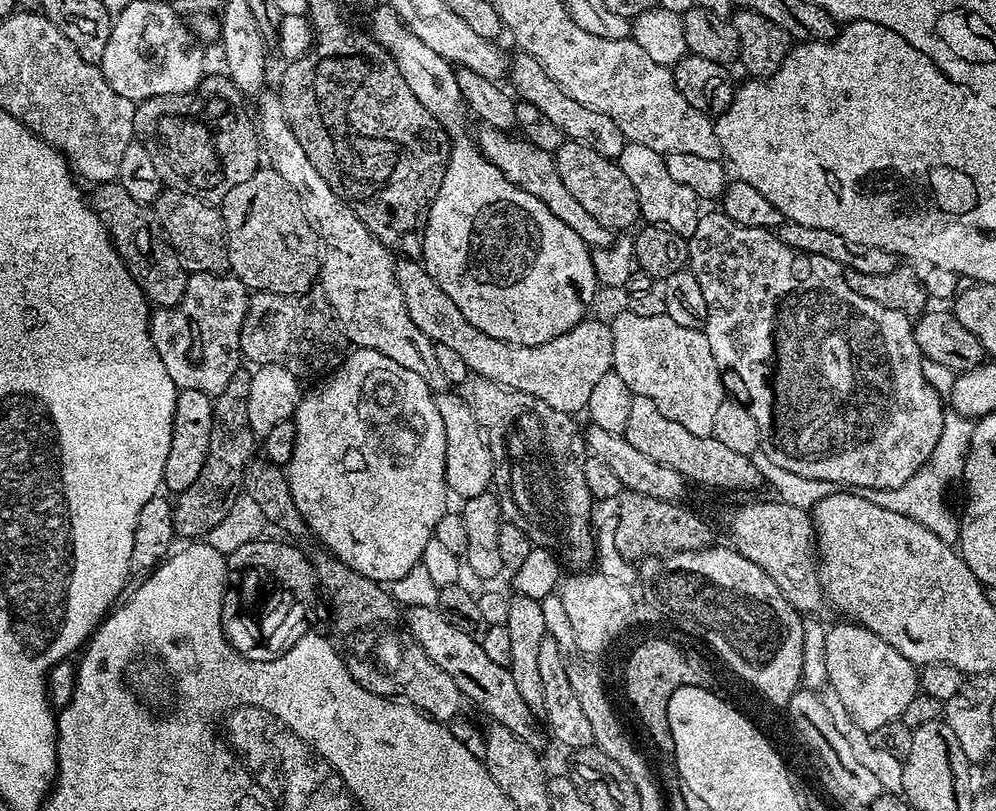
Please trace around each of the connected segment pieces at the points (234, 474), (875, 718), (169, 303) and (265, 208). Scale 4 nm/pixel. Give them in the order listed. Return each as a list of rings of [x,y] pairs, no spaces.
[[[241,370],[226,382],[226,390],[222,390],[212,401],[214,410],[214,426],[210,434],[210,450],[206,454],[206,462],[202,466],[202,474],[198,474],[198,479],[194,486],[190,486],[185,492],[179,493],[175,497],[172,506],[172,525],[176,531],[177,537],[192,536],[188,538],[204,538],[226,514],[230,514],[230,506],[237,496],[241,495],[244,486],[244,471],[248,469],[249,464],[254,459],[254,453],[258,448],[258,438],[250,430],[250,422],[246,414],[246,398],[250,398],[250,382],[252,381],[252,372]]]
[[[855,622],[844,623],[848,624],[831,625],[826,634],[827,687],[842,698],[846,714],[857,726],[872,733],[886,722],[899,720],[910,698],[918,694],[918,668],[870,629]]]
[[[119,182],[97,185],[94,191],[90,203],[111,236],[116,253],[123,258],[126,270],[130,270],[144,295],[156,308],[172,308],[182,302],[190,273],[169,244],[155,211],[147,204],[135,202]]]
[[[271,166],[257,168],[246,182],[234,186],[234,190],[224,196],[222,211],[228,235],[228,268],[245,288],[283,296],[303,296],[313,291],[320,274],[320,240],[306,218],[306,210],[302,210],[302,198],[294,194],[294,189],[282,179],[282,174],[275,172]]]

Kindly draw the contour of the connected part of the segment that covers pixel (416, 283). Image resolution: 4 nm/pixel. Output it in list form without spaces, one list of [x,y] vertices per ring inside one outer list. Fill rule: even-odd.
[[[400,258],[396,260],[396,280],[400,283],[400,289],[404,291],[406,298],[406,310],[410,314],[410,322],[426,334],[435,345],[450,346],[459,353],[473,377],[490,382],[498,382],[502,386],[510,386],[510,390],[522,390],[522,394],[530,394],[530,398],[538,398],[546,402],[546,406],[554,406],[554,410],[562,410],[569,414],[583,413],[590,402],[590,394],[594,386],[607,372],[612,371],[614,362],[614,338],[612,337],[612,325],[593,318],[585,318],[579,324],[574,325],[566,334],[558,338],[550,338],[550,342],[542,342],[538,346],[522,346],[502,342],[498,338],[490,338],[490,334],[482,334],[478,326],[470,326],[466,322],[466,314],[454,306],[450,294],[430,278],[430,274],[424,269],[423,263],[416,258]]]

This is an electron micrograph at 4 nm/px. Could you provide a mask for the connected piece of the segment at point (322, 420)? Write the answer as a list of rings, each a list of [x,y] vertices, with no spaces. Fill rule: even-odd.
[[[356,348],[349,351],[345,355],[344,361],[335,373],[327,377],[325,384],[317,386],[313,392],[305,391],[300,397],[299,404],[296,405],[296,441],[294,442],[294,454],[290,458],[290,462],[286,465],[288,474],[288,485],[290,486],[290,494],[294,494],[294,506],[298,506],[298,514],[302,514],[302,518],[306,522],[309,533],[314,537],[317,536],[321,540],[323,547],[331,552],[333,556],[337,556],[342,562],[346,562],[346,566],[350,566],[350,570],[354,570],[358,574],[362,574],[366,578],[376,581],[377,584],[385,586],[391,585],[393,580],[402,578],[406,574],[410,574],[410,570],[414,570],[414,566],[420,563],[422,554],[426,550],[426,542],[433,540],[436,534],[436,527],[440,519],[444,517],[445,512],[449,511],[450,493],[446,482],[446,430],[442,427],[442,418],[438,415],[438,406],[436,405],[436,396],[434,390],[426,382],[422,382],[422,378],[418,378],[418,374],[414,374],[414,370],[406,370],[406,366],[398,366],[398,362],[393,362],[392,359],[386,358],[386,354],[378,354],[378,350],[370,350],[369,348]]]

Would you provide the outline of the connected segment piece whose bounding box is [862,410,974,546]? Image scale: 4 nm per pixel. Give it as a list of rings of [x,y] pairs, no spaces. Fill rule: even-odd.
[[[951,410],[945,411],[938,446],[934,446],[934,454],[930,454],[926,463],[909,480],[902,482],[902,486],[890,490],[866,488],[862,495],[874,502],[874,506],[882,506],[882,510],[894,510],[894,514],[906,514],[906,518],[914,518],[918,526],[926,526],[926,530],[938,534],[942,542],[959,545],[960,521],[957,513],[952,513],[951,506],[944,501],[944,488],[950,487],[952,480],[959,481],[964,475],[964,463],[970,450],[973,427],[973,421],[969,417]]]

